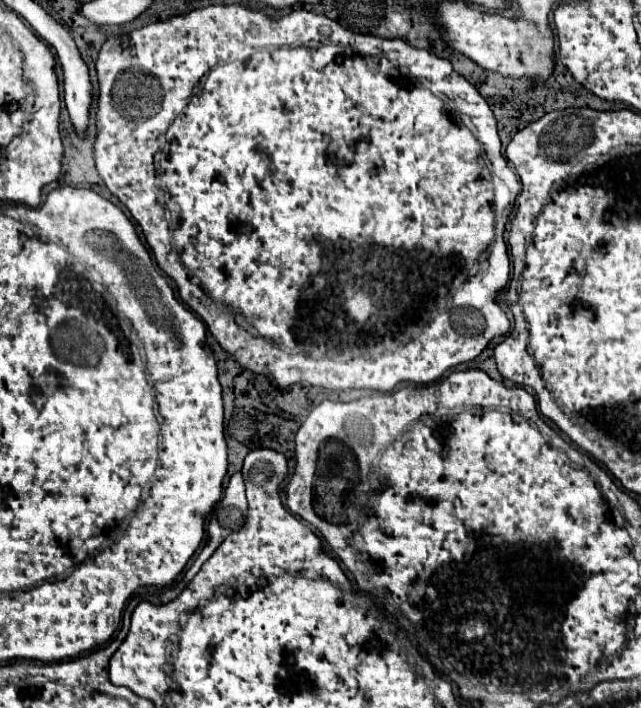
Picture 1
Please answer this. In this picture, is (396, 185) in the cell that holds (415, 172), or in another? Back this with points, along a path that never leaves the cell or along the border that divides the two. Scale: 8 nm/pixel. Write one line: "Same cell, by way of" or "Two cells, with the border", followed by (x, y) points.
Same cell, by way of (404, 177)

